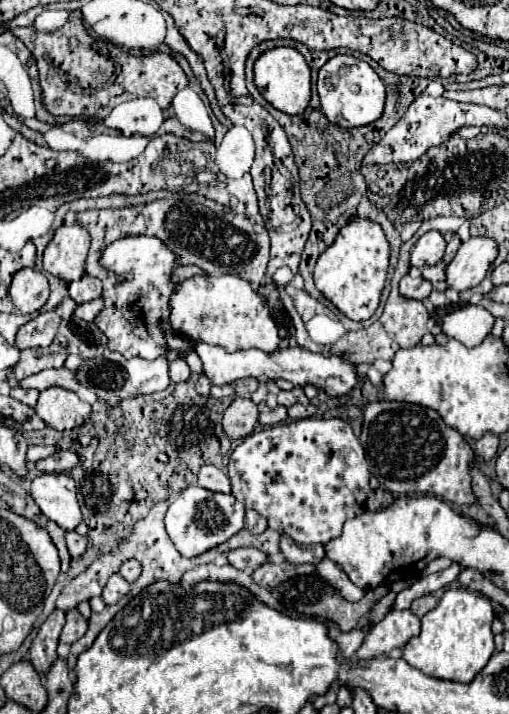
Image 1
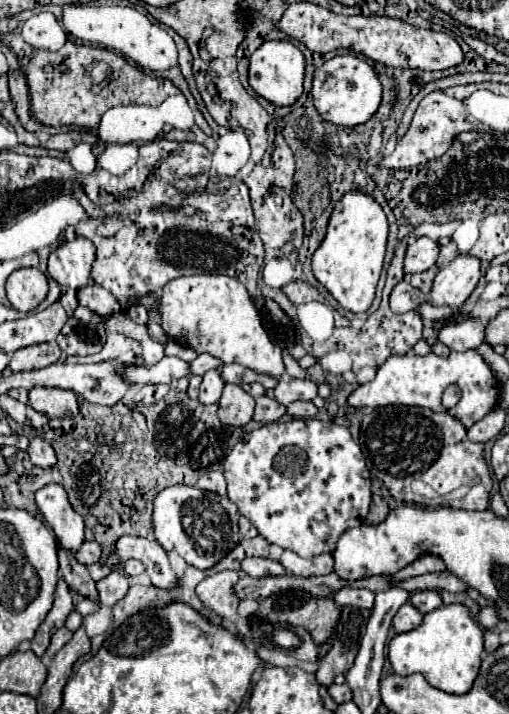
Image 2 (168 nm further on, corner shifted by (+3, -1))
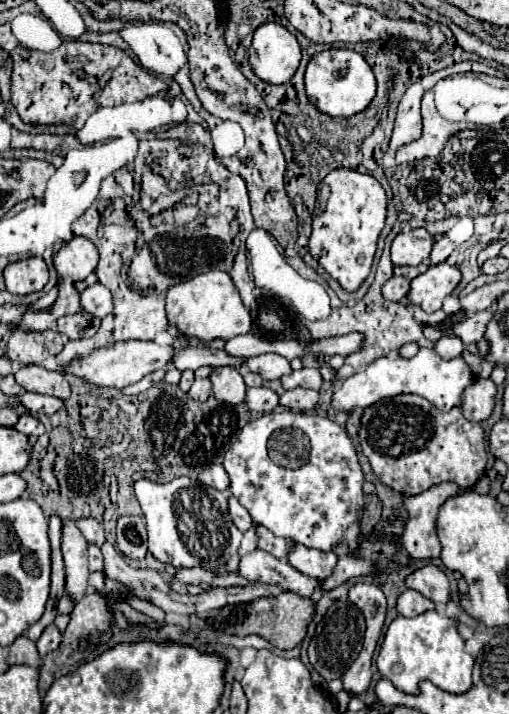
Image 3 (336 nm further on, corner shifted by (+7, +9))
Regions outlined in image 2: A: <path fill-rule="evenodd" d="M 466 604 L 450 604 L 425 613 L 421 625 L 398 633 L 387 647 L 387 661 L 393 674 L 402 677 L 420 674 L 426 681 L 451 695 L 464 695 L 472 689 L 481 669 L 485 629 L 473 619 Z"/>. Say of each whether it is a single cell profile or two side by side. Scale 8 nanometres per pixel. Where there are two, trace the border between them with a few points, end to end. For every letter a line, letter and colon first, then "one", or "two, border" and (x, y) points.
A: one

